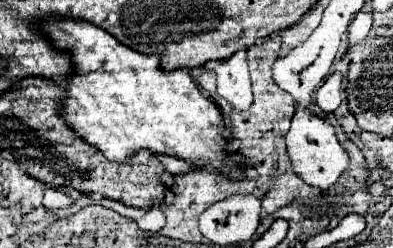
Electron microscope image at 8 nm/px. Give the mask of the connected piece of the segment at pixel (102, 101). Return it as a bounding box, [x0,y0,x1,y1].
[42,18,244,180]

